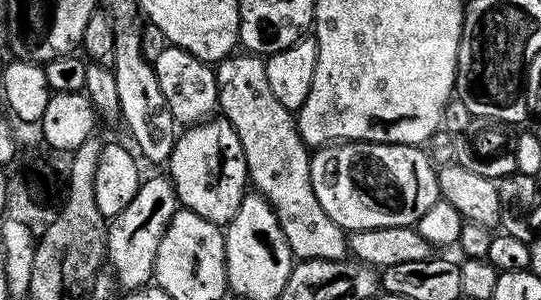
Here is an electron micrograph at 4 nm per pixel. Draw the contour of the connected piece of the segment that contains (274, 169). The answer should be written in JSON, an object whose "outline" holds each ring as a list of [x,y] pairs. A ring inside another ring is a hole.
{"outline":[[[231,54],[224,57],[214,68],[214,77],[218,87],[217,111],[236,130],[240,138],[240,146],[244,146],[248,180],[253,191],[271,204],[276,218],[279,219],[280,228],[284,232],[284,238],[287,239],[288,246],[298,260],[346,260],[348,256],[347,229],[341,228],[336,222],[332,222],[332,218],[328,218],[324,206],[320,206],[312,190],[310,177],[312,152],[298,132],[295,113],[280,106],[276,94],[272,94],[272,89],[268,87],[265,59],[253,54],[238,55]]]}

